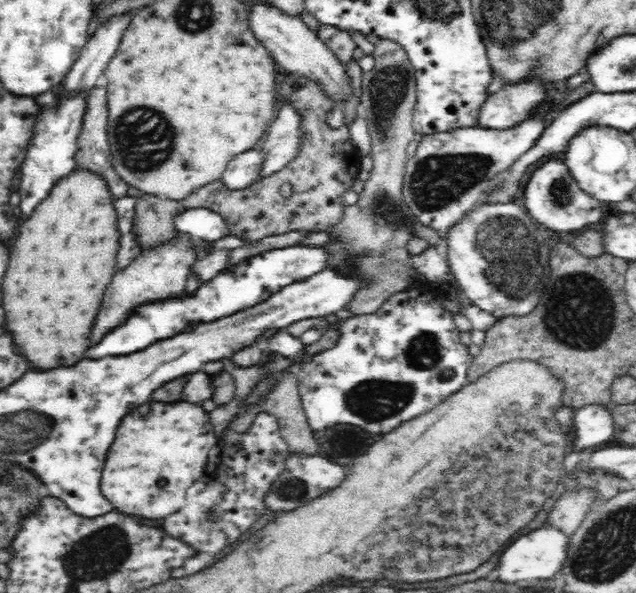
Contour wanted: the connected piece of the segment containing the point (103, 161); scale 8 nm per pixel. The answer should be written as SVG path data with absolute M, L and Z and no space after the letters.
M103 81L92 86L87 91L85 97L85 110L83 125L78 137L78 150L76 153L76 164L83 166L84 170L94 170L95 173L102 174L106 178L107 185L110 186L110 193L117 198L128 197L129 184L118 174L112 164L110 145L108 142L108 114L107 88Z

